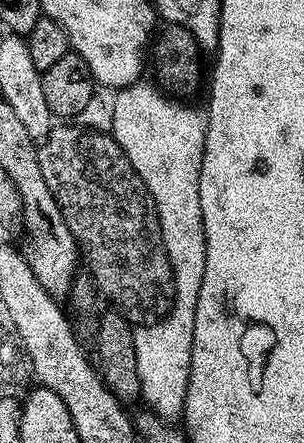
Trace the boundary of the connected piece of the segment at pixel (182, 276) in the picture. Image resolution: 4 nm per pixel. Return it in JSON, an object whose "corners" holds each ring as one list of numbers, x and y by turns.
{"corners":[[138,80,116,95,111,133,155,200,165,255,171,260,173,269,174,300,169,314,153,326,137,326,133,331,141,398,152,413,173,424,185,412,195,308,207,268,207,240,199,198,199,172,205,151,207,118,195,107,174,100,160,85,145,81]]}

